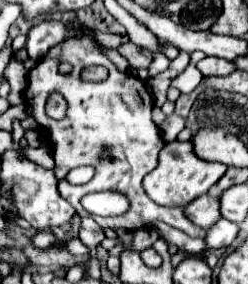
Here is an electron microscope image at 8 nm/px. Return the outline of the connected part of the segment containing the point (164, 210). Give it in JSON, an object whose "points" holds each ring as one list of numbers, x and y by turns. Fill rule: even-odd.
{"points":[[73,23,81,31,77,39,69,39,69,43,63,43,61,47,53,47,49,51,49,57,39,61,31,71,29,71,29,85,25,89,25,103,31,107,31,117,37,121,41,131,45,133,47,141,53,147,53,157,55,157,55,175,59,179,59,193,63,199,67,199,75,209,79,217,87,217,89,213,81,207,81,197,93,191,117,191,129,199,129,211,119,215,119,217,97,217,91,215,103,229,113,227,113,229,125,229,125,231,137,231,145,227,153,227,157,221,163,221,189,237,201,237,205,239,207,229,201,229,193,225,181,207,159,207,153,203,145,191,143,191,143,177,157,167,157,157,165,141,161,139,159,127,151,119,151,109,153,109,153,97,147,89,147,85,133,77,131,73,119,73,119,69,103,55,99,53,99,43,93,39,91,29],[65,61,71,63,73,71,69,75,59,73,57,65],[87,65,103,65,107,67,109,75,101,83,93,81,81,81,79,73],[59,91,69,109,65,119,55,121,45,115,45,103,49,93],[79,165,91,165,95,169,95,175,89,183,85,185,71,185,65,181,65,175,79,167]]}

